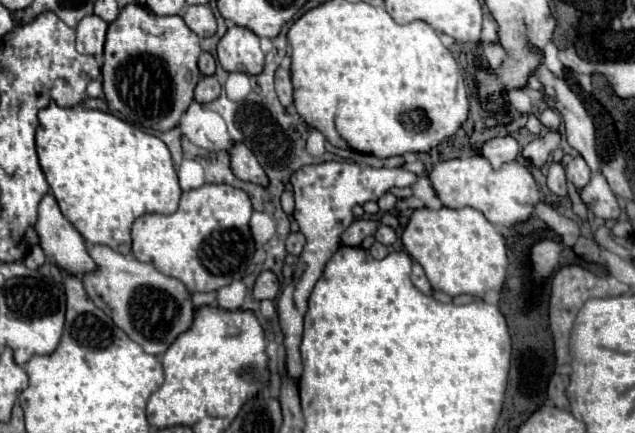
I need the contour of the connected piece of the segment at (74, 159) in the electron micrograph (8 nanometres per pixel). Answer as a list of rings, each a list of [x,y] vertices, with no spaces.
[[[56,103],[38,111],[40,127],[36,131],[36,151],[46,181],[56,197],[62,215],[78,229],[78,233],[92,245],[108,245],[114,251],[130,253],[130,227],[136,217],[144,213],[168,215],[178,209],[180,185],[168,147],[154,135],[144,133],[136,125],[96,109],[68,107],[62,109]]]

